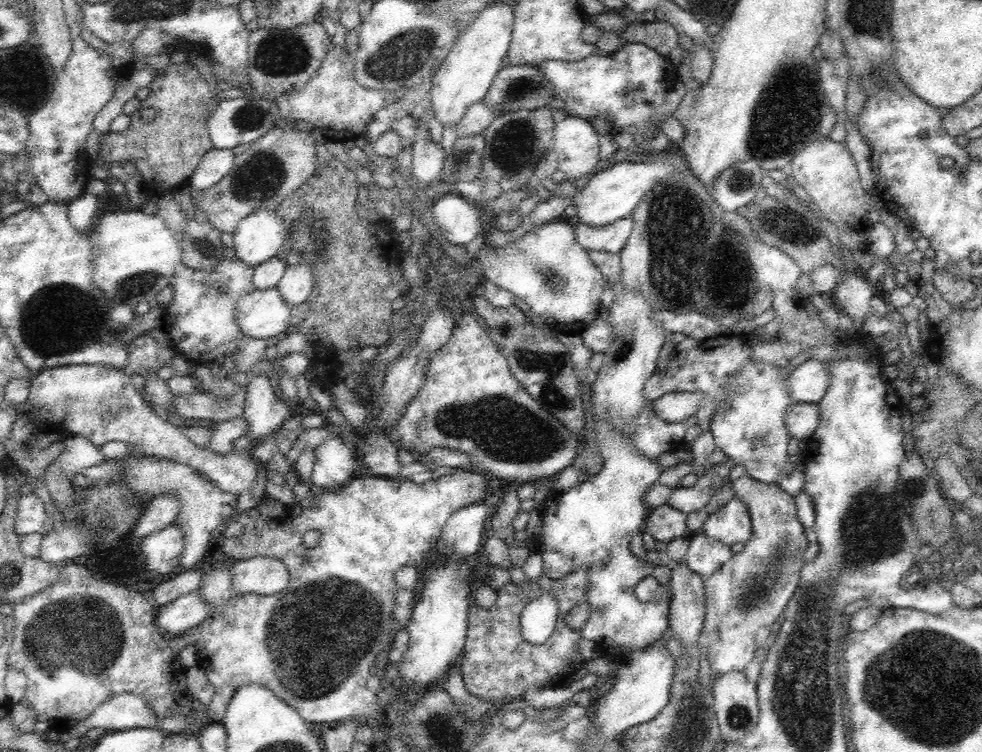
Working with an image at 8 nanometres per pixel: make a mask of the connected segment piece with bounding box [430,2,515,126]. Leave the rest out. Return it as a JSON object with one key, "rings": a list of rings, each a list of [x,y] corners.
{"rings":[[[494,2],[488,8],[484,8],[472,20],[472,24],[468,24],[462,36],[458,36],[452,49],[445,56],[442,66],[432,77],[431,113],[442,125],[455,125],[468,107],[486,96],[496,74],[502,68],[504,56],[507,56],[514,18],[511,4]]]}

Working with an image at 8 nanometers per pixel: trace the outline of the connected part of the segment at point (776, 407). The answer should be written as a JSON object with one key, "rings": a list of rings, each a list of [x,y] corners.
{"rings":[[[752,361],[748,363],[737,376],[737,389],[729,399],[716,409],[712,422],[710,422],[710,432],[713,434],[715,445],[728,456],[729,459],[736,460],[737,464],[744,466],[748,476],[766,484],[777,482],[782,476],[782,468],[788,461],[788,441],[791,436],[784,423],[784,412],[795,400],[790,397],[790,391],[786,387],[786,377],[789,374],[782,375],[783,366],[778,366],[764,361]]]}

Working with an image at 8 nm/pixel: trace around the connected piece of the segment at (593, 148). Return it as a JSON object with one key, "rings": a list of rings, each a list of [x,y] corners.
{"rings":[[[564,116],[556,120],[553,130],[553,150],[558,156],[558,168],[574,184],[578,178],[596,168],[601,160],[596,129],[580,117]]]}

